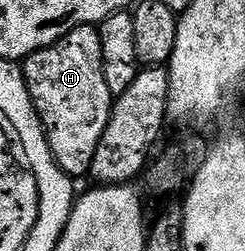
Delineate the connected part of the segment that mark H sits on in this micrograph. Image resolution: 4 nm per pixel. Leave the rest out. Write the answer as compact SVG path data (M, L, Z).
M82 26L72 31L67 42L37 50L24 59L21 67L25 82L28 84L30 101L33 107L35 106L42 127L47 132L50 132L53 126L57 126L57 122L53 122L57 114L49 114L53 106L61 106L61 110L69 106L69 110L81 110L81 114L89 114L89 110L93 110L97 118L105 114L105 120L108 123L113 117L115 96L111 94L108 75L96 58L96 36L97 32L94 27Z

